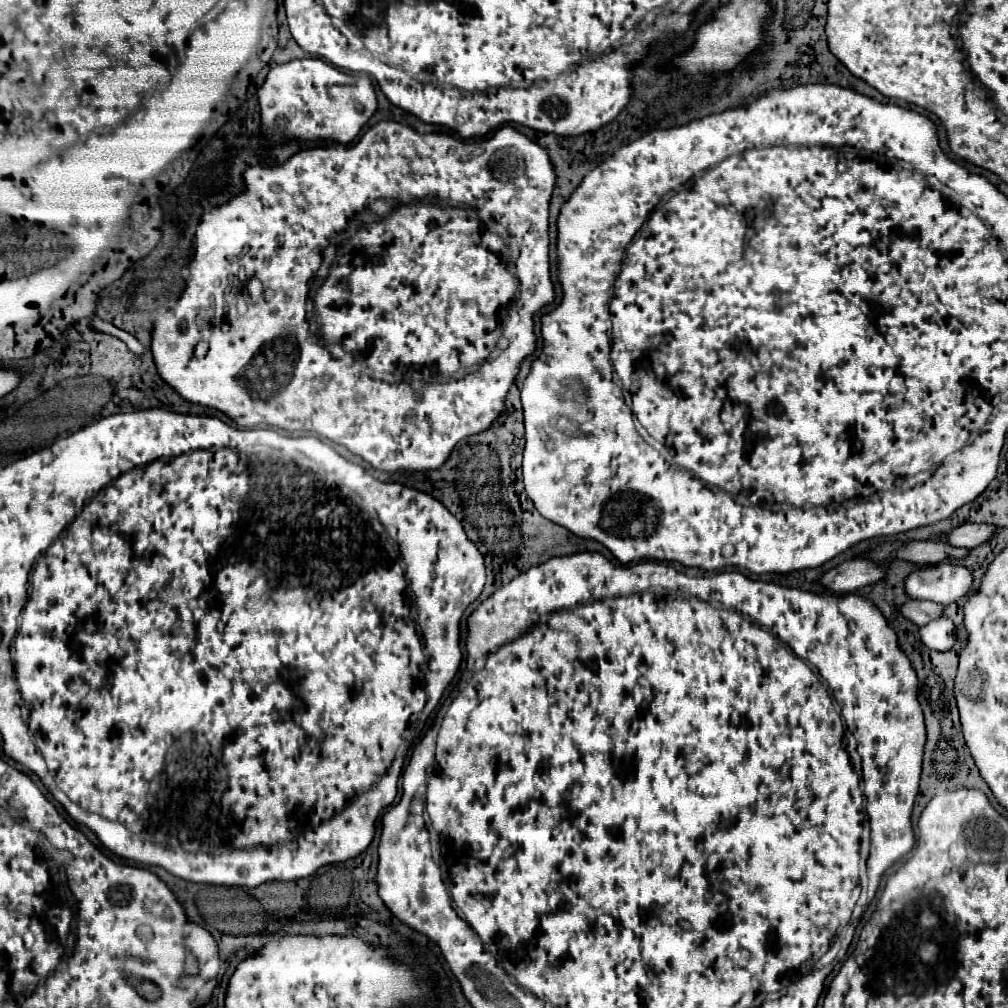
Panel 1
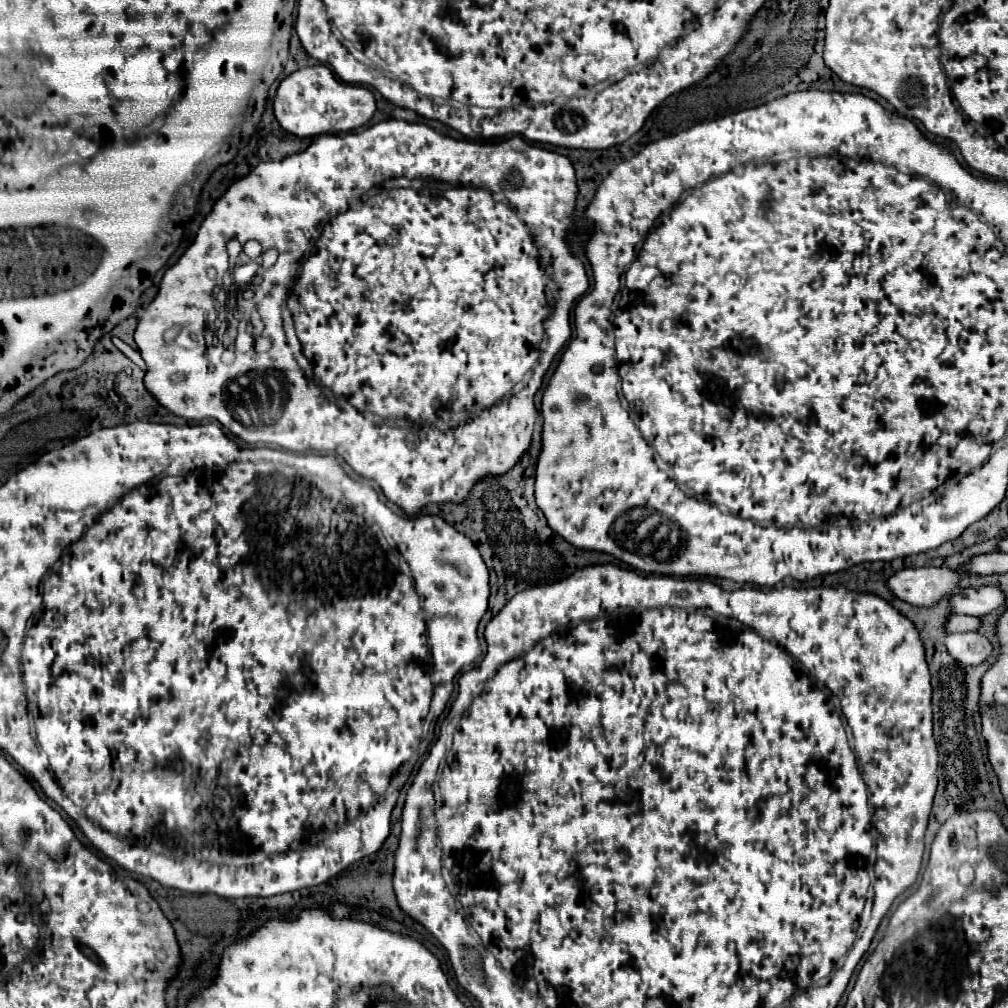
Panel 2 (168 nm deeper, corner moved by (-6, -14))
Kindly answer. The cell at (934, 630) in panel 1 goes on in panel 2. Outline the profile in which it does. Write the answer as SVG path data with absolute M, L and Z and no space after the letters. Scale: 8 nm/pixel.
M963 632L963 634L949 634L945 638L945 646L949 650L949 654L969 666L969 664L981 664L985 662L991 652L993 652L993 644L981 636L979 632Z

